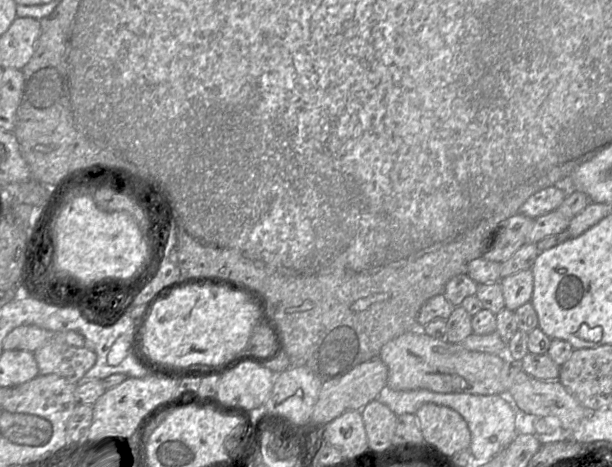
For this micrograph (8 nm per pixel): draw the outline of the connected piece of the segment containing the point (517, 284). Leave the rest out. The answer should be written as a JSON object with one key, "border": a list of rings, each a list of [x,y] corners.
{"border":[[[522,270],[516,274],[501,278],[505,308],[515,311],[527,302],[531,302],[534,278],[532,270]]]}

